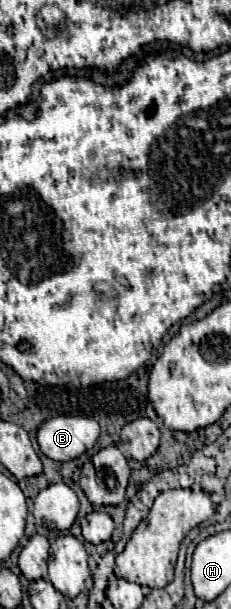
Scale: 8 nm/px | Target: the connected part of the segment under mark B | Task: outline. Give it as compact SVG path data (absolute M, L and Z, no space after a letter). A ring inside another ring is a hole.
M54 416L36 434L40 450L56 460L68 462L90 450L100 434L98 422L86 416Z

